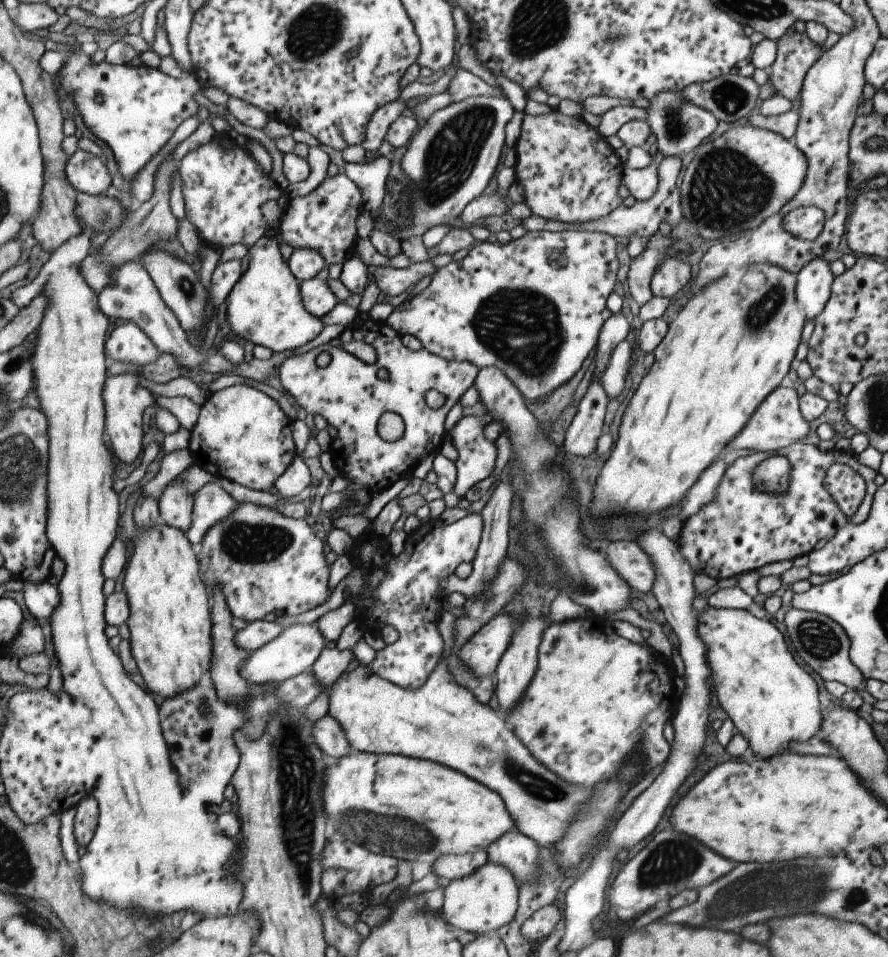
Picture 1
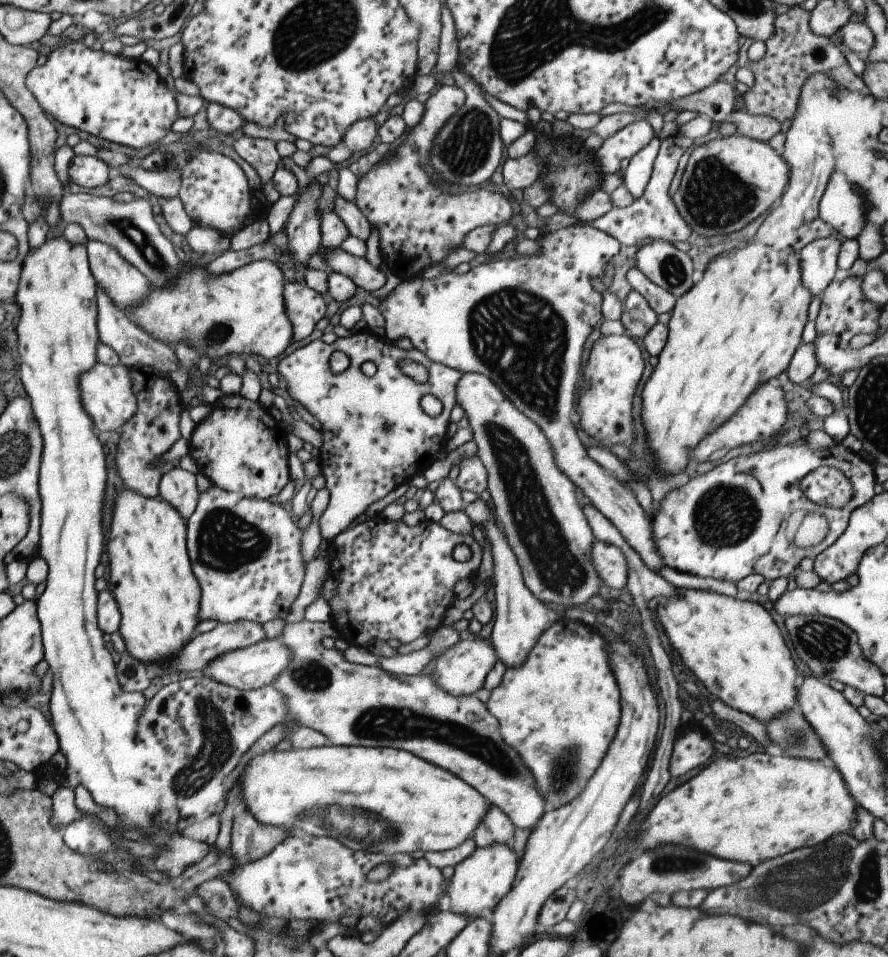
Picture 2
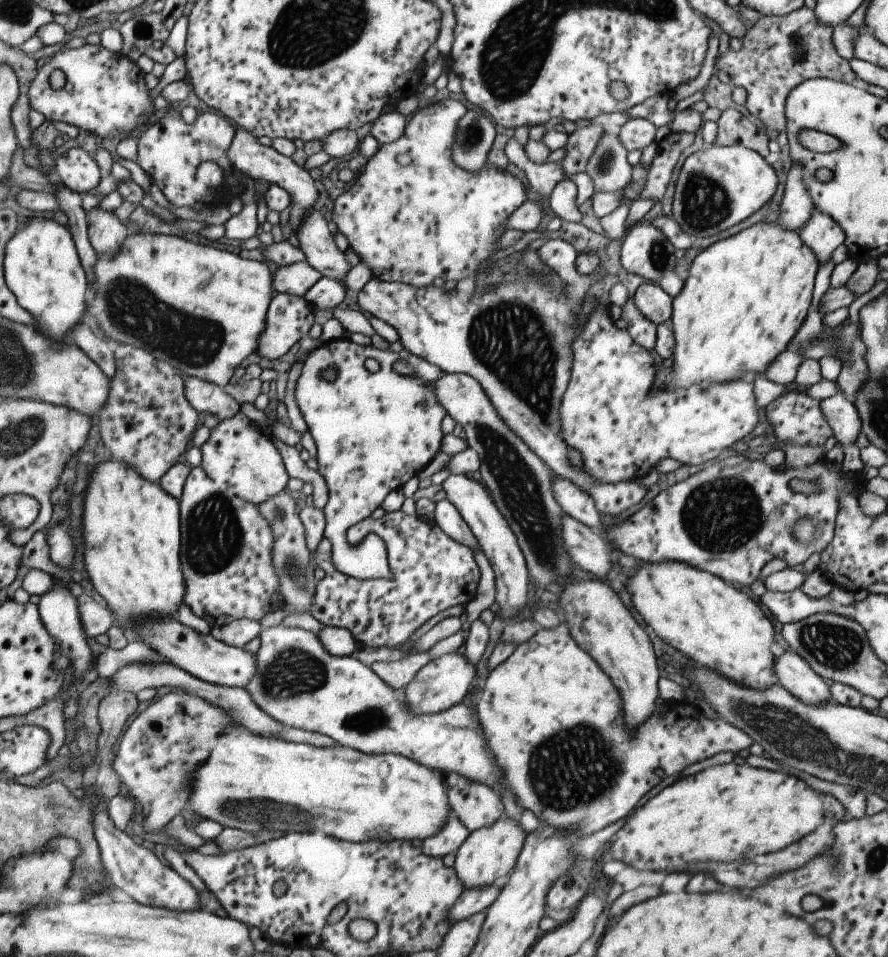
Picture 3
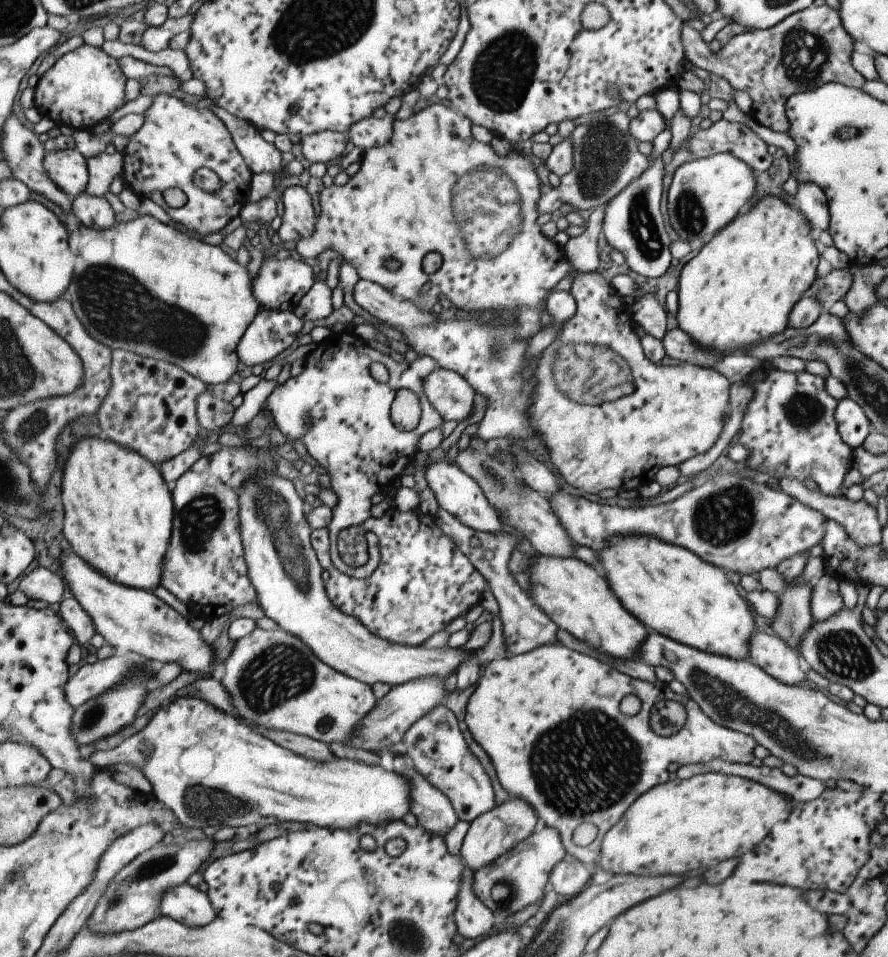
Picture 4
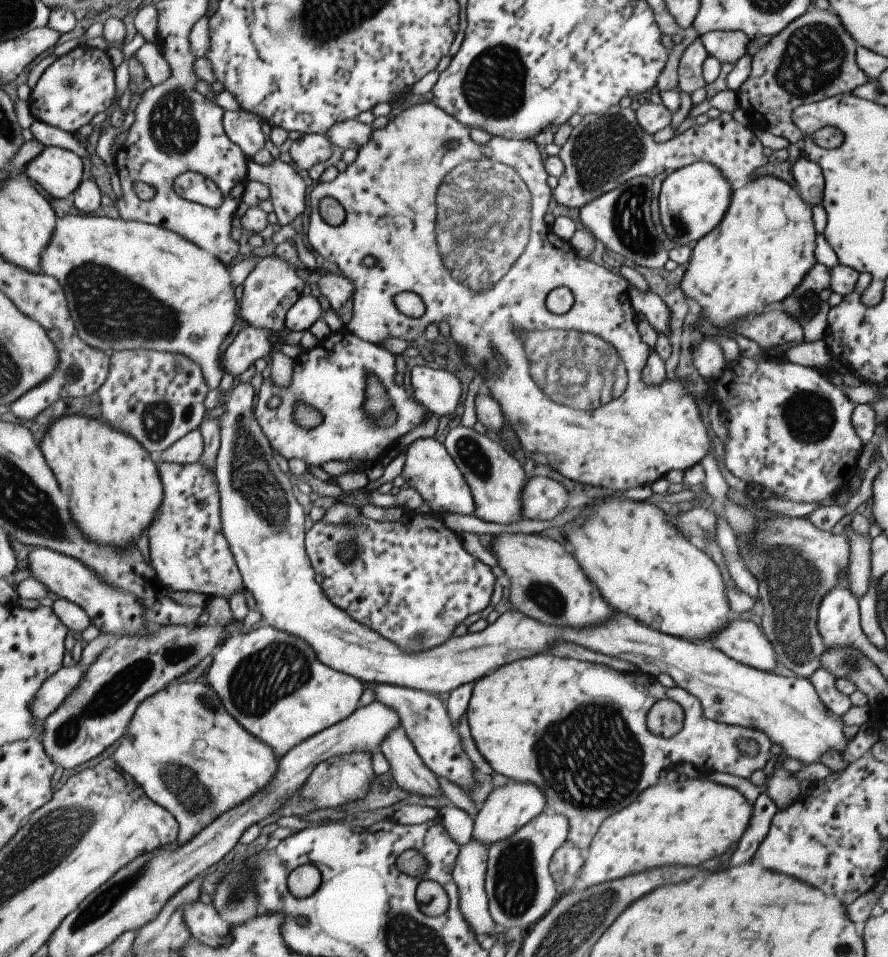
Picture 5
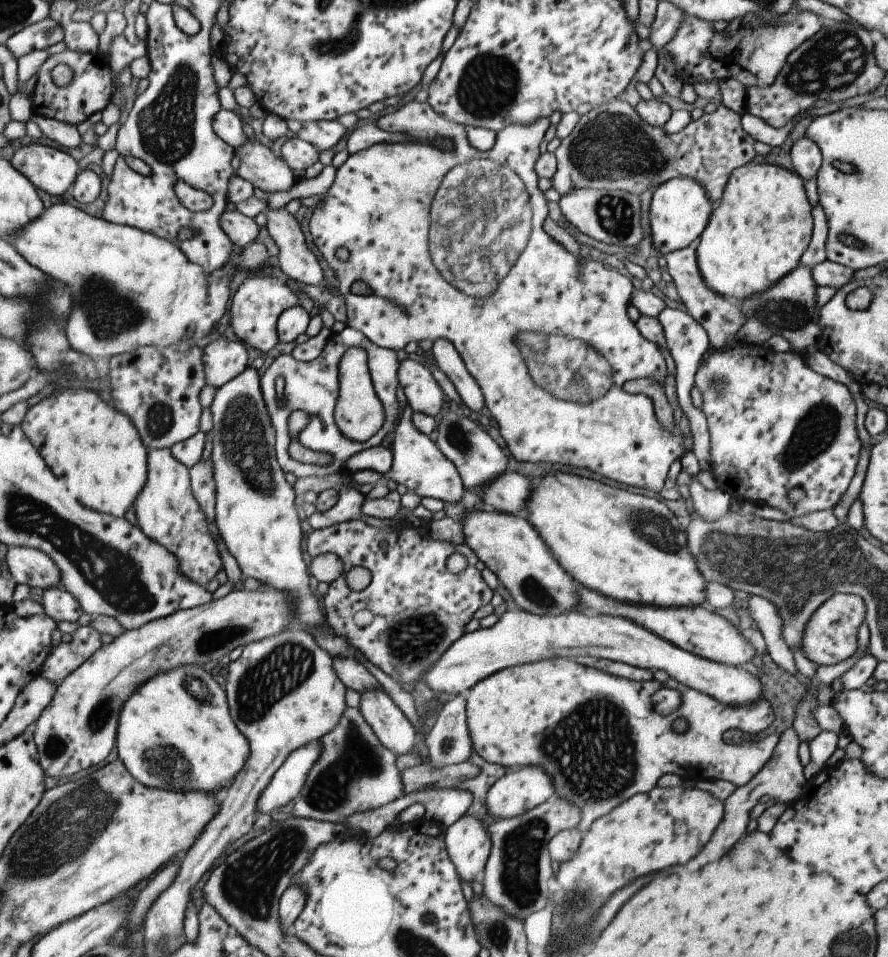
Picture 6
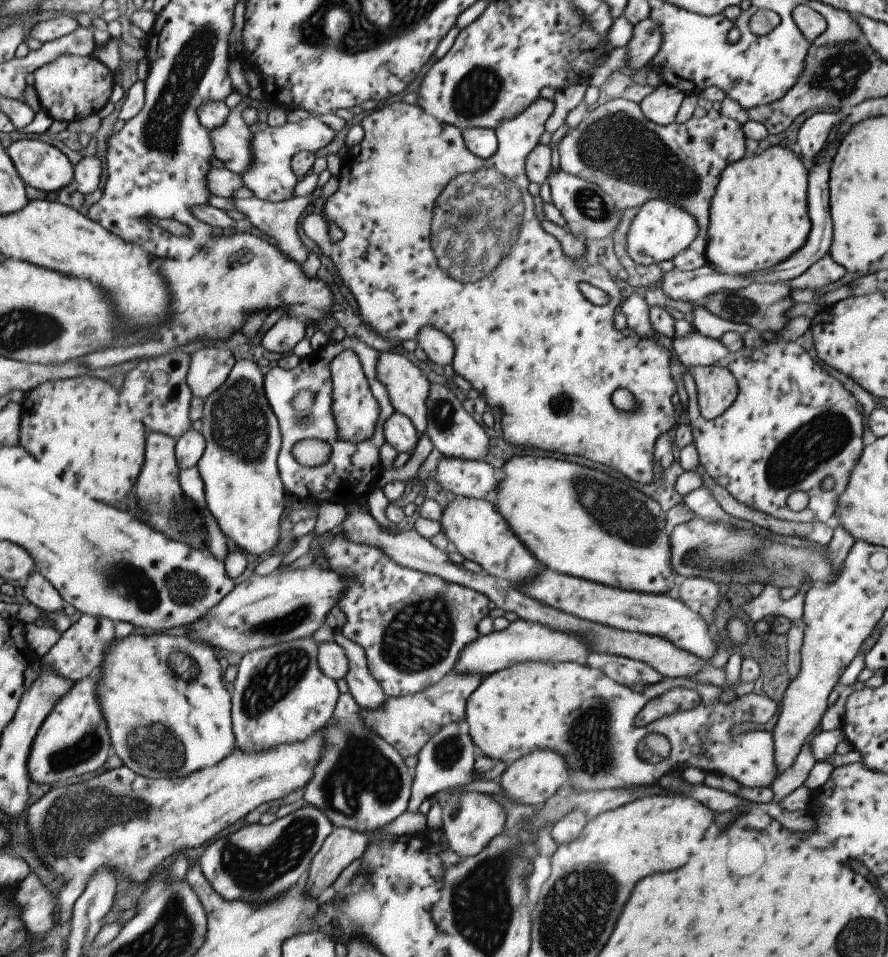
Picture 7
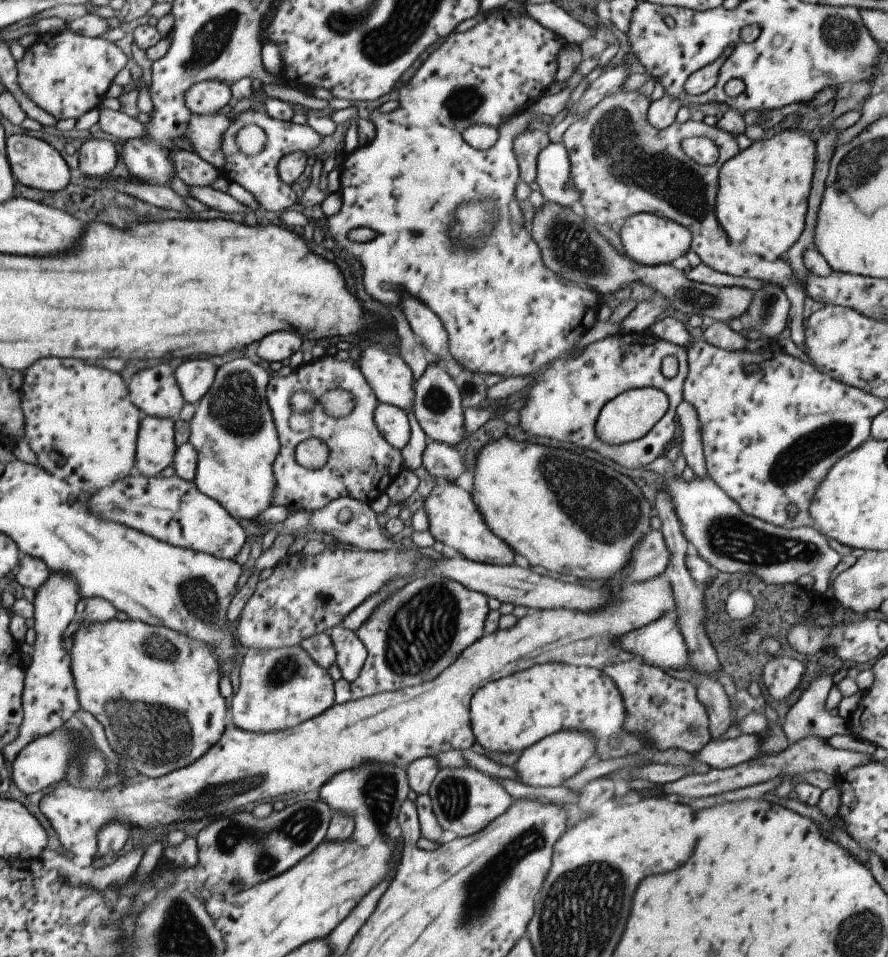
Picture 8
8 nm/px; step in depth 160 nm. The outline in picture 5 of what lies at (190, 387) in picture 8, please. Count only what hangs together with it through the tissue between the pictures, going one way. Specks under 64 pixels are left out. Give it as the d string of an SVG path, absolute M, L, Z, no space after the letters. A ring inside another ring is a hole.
M243 324L241 330L231 340L231 344L221 354L219 367L233 377L239 376L248 366L253 365L255 360L269 354L277 338L281 338L283 343L289 332L287 328L274 332L273 329Z

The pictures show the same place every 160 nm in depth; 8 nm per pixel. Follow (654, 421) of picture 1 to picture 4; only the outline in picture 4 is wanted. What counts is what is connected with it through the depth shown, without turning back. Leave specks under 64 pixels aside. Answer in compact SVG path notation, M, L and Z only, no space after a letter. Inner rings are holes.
M765 195L758 199L747 212L738 212L727 226L724 226L721 230L718 230L715 235L697 252L696 256L693 256L680 270L678 278L678 287L676 288L677 295L677 314L674 317L677 321L677 328L685 331L690 339L694 340L700 347L707 347L714 351L719 351L722 356L727 356L731 352L741 352L741 348L745 348L743 352L746 352L749 345L756 343L760 340L765 340L769 336L780 333L781 330L786 328L787 315L791 306L799 300L799 297L805 290L807 290L816 277L815 267L818 265L818 253L815 249L815 242L809 235L809 223L803 216L803 213L796 207L794 202L788 201L787 203L780 198L773 195Z

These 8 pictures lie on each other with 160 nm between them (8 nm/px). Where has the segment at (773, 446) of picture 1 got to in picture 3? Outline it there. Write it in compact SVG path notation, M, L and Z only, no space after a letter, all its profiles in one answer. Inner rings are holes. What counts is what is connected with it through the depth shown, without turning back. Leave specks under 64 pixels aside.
M593 306L581 332L571 344L571 376L559 404L559 428L565 445L581 453L585 472L601 484L643 478L661 458L671 458L683 465L701 466L718 456L721 450L743 440L758 421L753 384L739 380L731 384L697 384L681 390L653 392L655 368L651 354L638 346L626 330L615 327L606 306Z

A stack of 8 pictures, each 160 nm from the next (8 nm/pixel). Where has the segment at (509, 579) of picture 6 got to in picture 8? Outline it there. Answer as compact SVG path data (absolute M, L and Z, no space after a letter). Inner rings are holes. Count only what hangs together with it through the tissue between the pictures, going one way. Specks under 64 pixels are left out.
M453 481L437 482L427 498L423 501L423 508L429 520L428 532L434 541L453 548L463 558L477 563L495 565L513 565L519 561L517 556L511 554L511 550L497 538L485 524L484 516L481 516L479 508L473 504L471 494L462 490Z

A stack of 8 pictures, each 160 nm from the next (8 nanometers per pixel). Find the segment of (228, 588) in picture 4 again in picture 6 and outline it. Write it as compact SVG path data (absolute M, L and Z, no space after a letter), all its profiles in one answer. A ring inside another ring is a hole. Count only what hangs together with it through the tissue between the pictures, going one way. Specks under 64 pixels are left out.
M167 447L148 450L146 455L148 471L145 484L141 487L137 500L133 502L137 526L147 538L154 540L154 543L161 545L176 556L178 571L182 572L186 579L204 586L215 576L217 570L222 569L222 562L217 554L216 541L208 533L208 521L205 520L197 501L193 498L188 468L177 462Z

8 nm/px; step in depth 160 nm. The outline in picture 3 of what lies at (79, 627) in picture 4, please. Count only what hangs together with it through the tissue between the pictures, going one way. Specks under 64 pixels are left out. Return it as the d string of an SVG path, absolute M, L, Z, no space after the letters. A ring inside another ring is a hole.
M82 593L75 600L77 600L77 614L79 614L81 628L88 638L107 633L113 626L114 619L108 608L99 606L89 594Z

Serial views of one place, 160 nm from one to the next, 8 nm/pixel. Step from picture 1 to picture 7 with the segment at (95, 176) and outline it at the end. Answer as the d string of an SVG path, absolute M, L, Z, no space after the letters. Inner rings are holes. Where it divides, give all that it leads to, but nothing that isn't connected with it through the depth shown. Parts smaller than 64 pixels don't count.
M21 139L6 148L19 178L43 192L55 192L71 182L72 166L56 147L39 140Z

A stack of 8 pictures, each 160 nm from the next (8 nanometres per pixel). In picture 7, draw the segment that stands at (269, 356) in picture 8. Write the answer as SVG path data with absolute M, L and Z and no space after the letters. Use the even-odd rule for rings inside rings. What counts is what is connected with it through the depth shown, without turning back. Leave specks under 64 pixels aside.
M282 316L271 326L260 340L260 350L269 352L291 352L293 346L305 336L306 322L295 317Z

